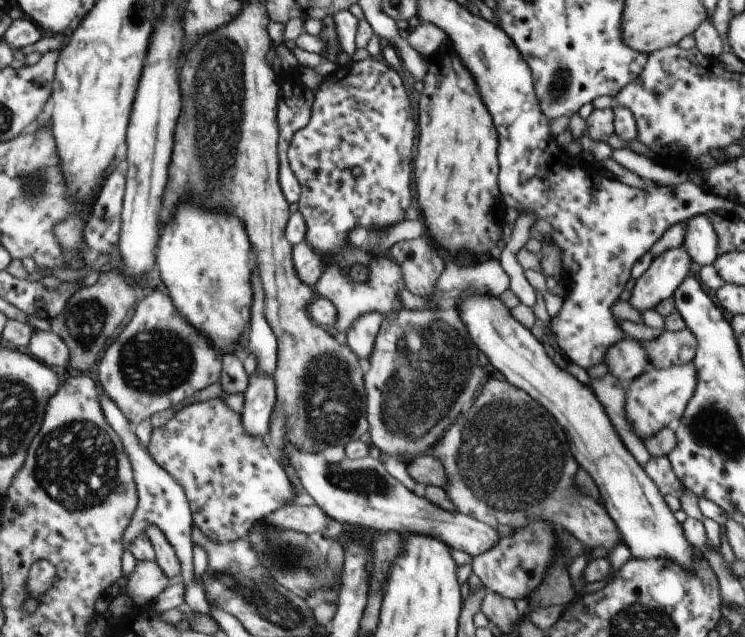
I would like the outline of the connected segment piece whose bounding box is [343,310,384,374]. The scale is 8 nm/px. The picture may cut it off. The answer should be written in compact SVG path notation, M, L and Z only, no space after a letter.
M374 310L370 314L362 314L352 322L352 326L346 332L346 337L343 338L352 348L352 352L358 356L364 374L368 370L368 358L370 358L372 346L383 320L382 314Z

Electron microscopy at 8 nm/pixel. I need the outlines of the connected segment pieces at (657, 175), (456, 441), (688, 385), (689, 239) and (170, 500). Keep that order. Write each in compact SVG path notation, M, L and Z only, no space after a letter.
M620 148L613 151L611 158L632 173L643 178L646 182L651 181L660 186L678 186L690 180L688 177L689 173L678 172L671 166L664 166L664 164L656 164L655 161L632 152L628 148Z
M490 380L482 386L482 392L474 400L470 412L460 414L456 424L434 446L433 455L444 466L444 490L456 510L492 528L496 529L502 524L518 529L534 520L548 520L556 522L556 526L564 528L583 545L592 548L600 546L608 550L608 553L621 540L618 527L604 506L594 498L580 494L574 486L568 484L568 480L574 478L578 464L570 454L566 436L558 422L552 418L552 414L548 414L548 410L524 394L524 390L518 390L507 380Z
M694 363L678 364L670 368L654 368L649 365L646 370L637 376L629 386L628 398L626 398L626 412L628 422L632 422L634 430L642 432L645 438L652 438L660 430L668 427L672 420L680 420L684 409L696 390L696 369Z
M696 215L683 221L684 240L682 246L690 260L701 266L712 265L719 257L718 235L712 221L706 215Z
M106 394L103 395L103 409L106 411L106 417L111 426L115 429L116 434L120 436L123 441L123 446L126 448L127 454L131 456L132 466L134 467L134 478L136 486L139 486L140 506L134 512L132 522L128 525L126 536L123 537L124 546L130 548L130 542L136 540L140 534L144 533L150 524L156 524L168 542L174 548L178 560L180 560L181 574L179 580L186 588L185 592L185 609L194 612L196 615L204 614L210 616L210 605L207 601L205 590L203 589L203 582L194 578L194 560L193 560L193 540L192 540L192 524L193 516L190 510L188 500L184 489L174 482L174 478L160 466L154 462L153 456L148 454L148 451L134 433L134 426L122 414L122 411L116 406L112 398L108 398Z

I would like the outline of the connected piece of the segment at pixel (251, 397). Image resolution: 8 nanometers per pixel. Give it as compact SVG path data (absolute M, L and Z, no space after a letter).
M256 370L249 376L249 385L243 395L245 401L241 416L246 434L267 440L276 402L275 378Z

